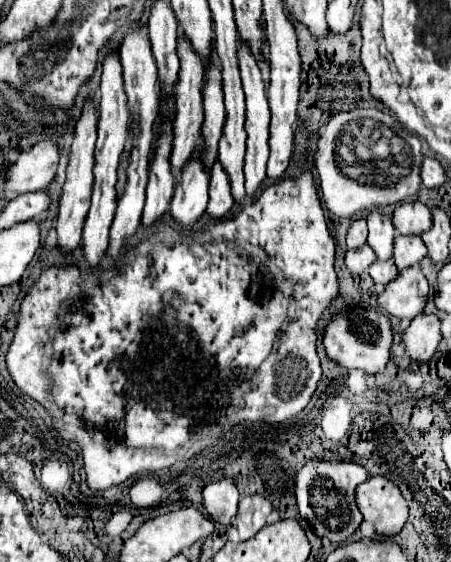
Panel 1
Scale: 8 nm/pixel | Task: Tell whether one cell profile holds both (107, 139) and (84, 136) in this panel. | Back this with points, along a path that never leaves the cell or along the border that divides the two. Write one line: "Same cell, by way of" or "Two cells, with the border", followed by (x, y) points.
Two cells, with the border (86, 217), (90, 209), (92, 199), (92, 188), (94, 183), (93, 167), (95, 166), (94, 150), (96, 147), (96, 140), (98, 135), (99, 113)

